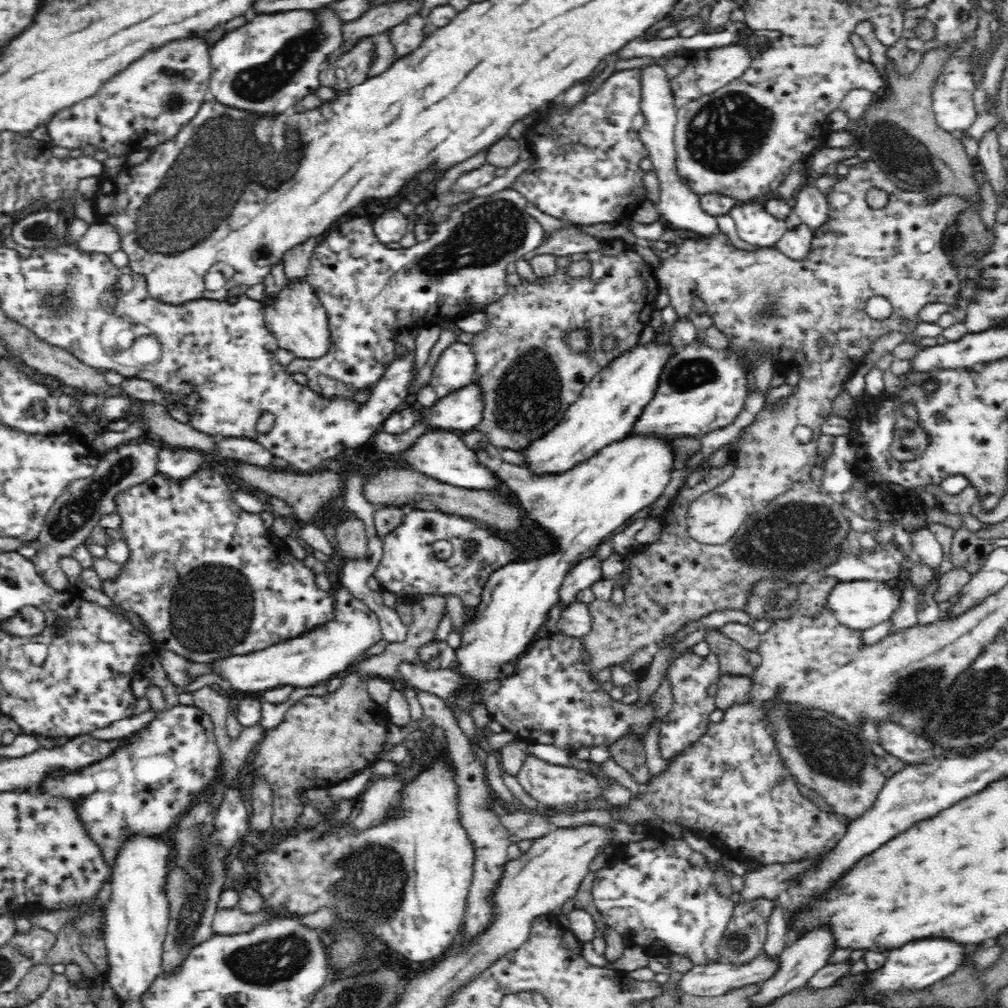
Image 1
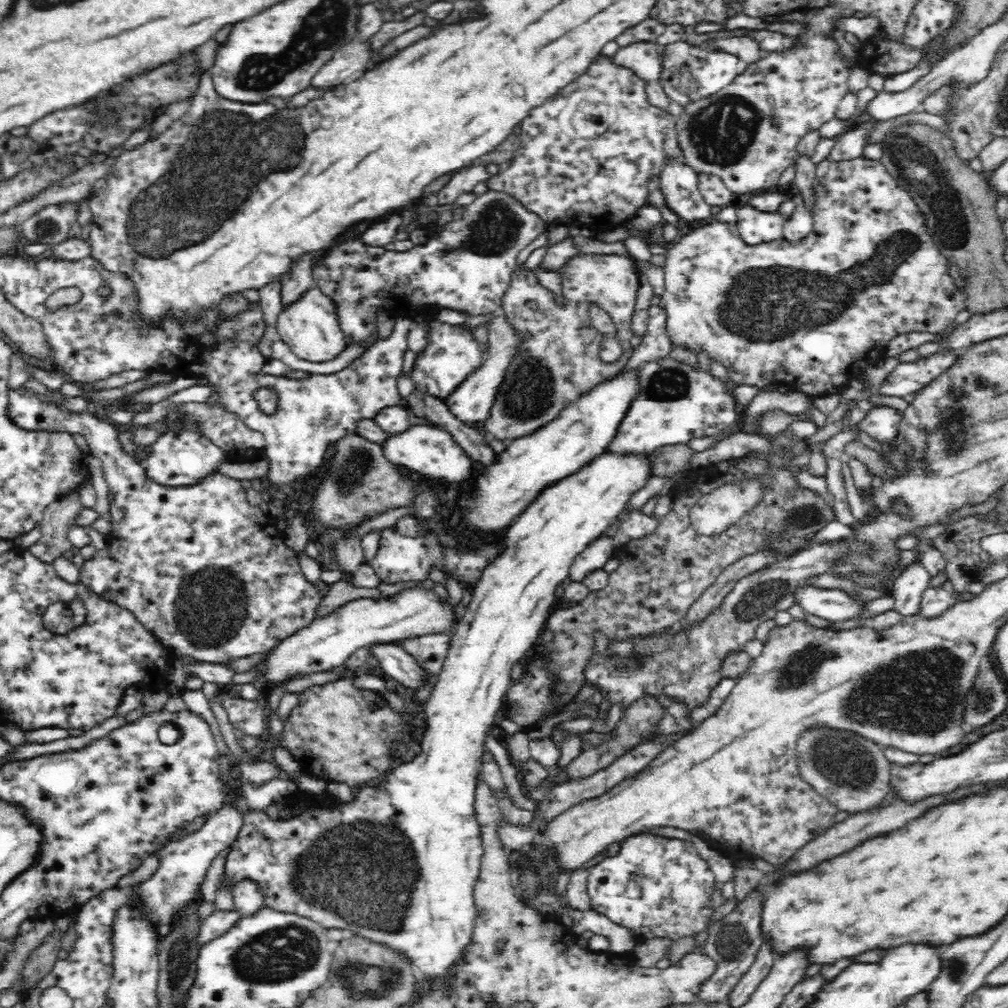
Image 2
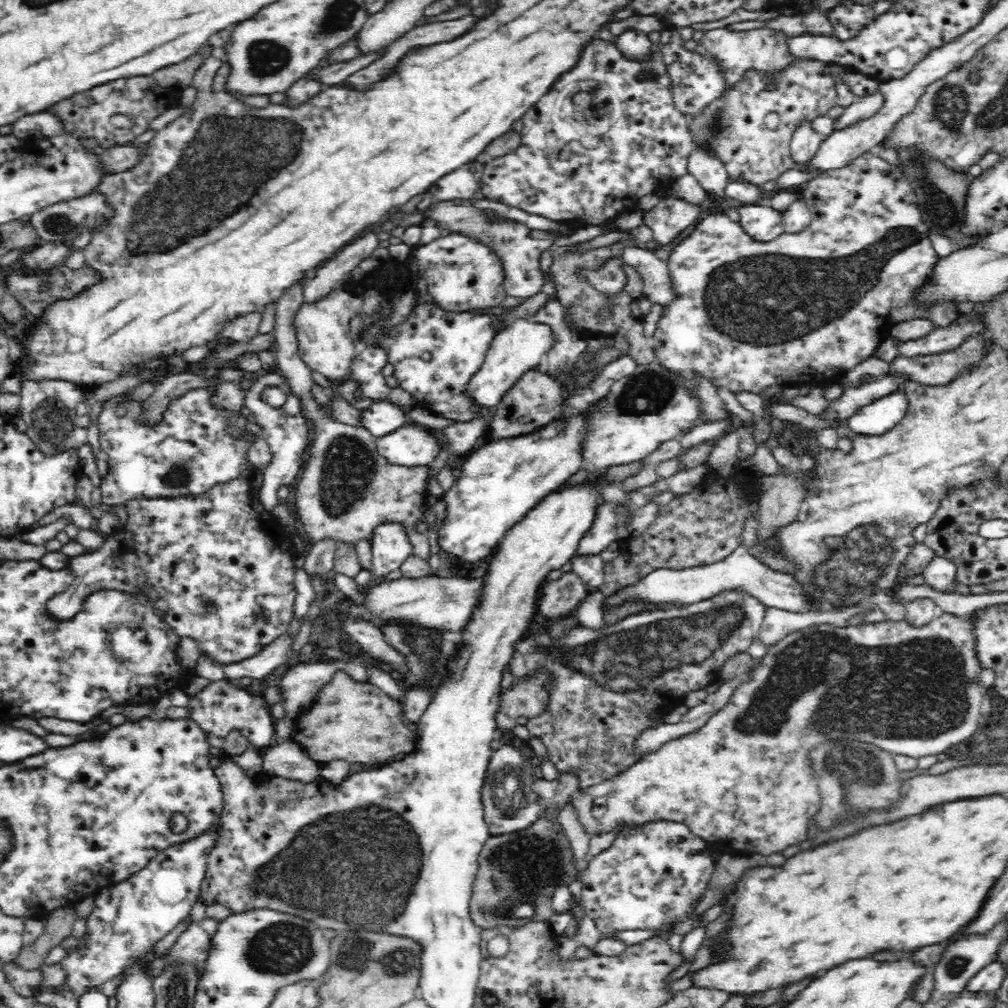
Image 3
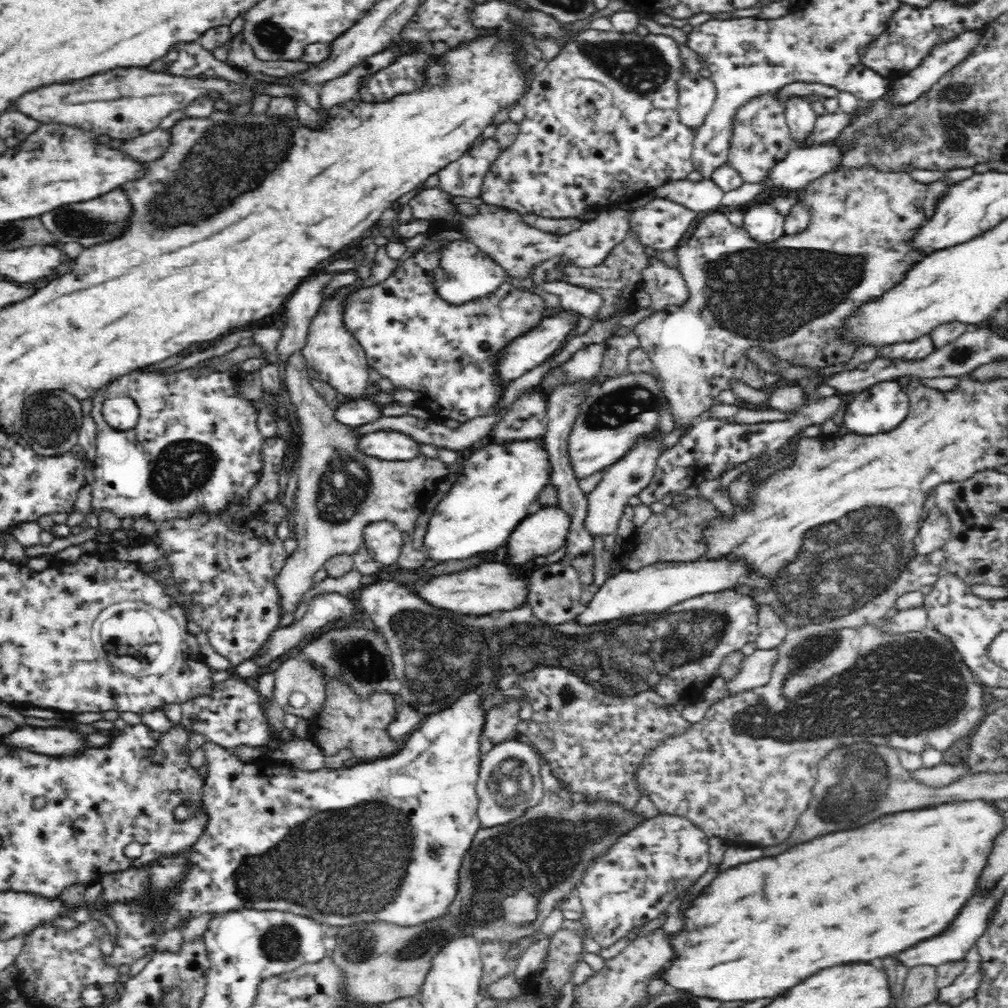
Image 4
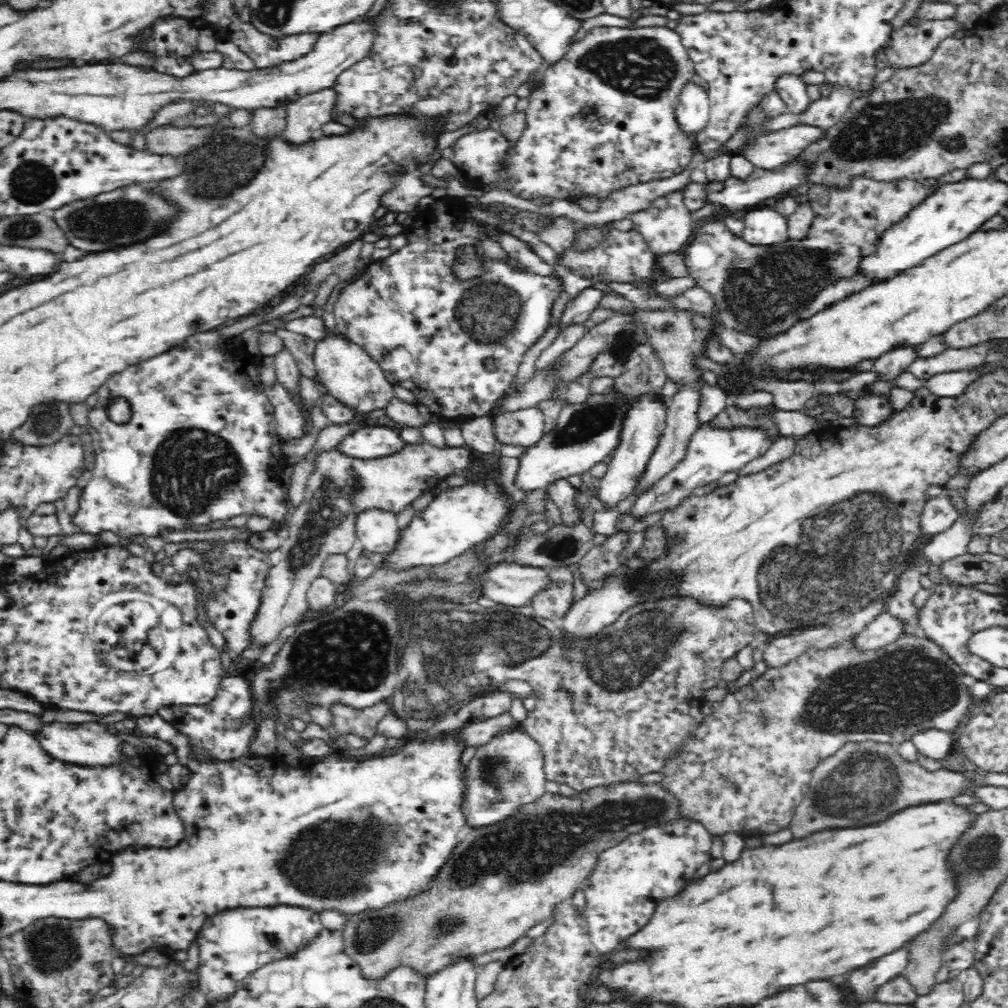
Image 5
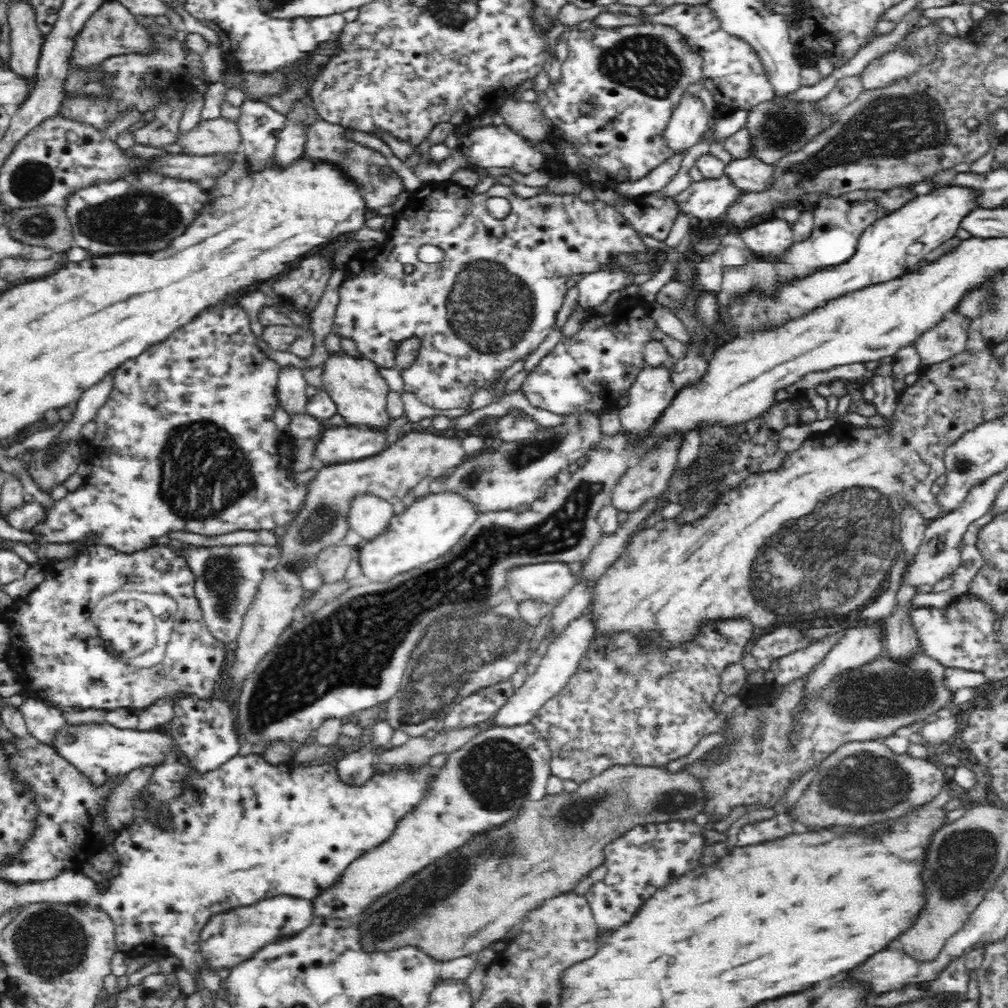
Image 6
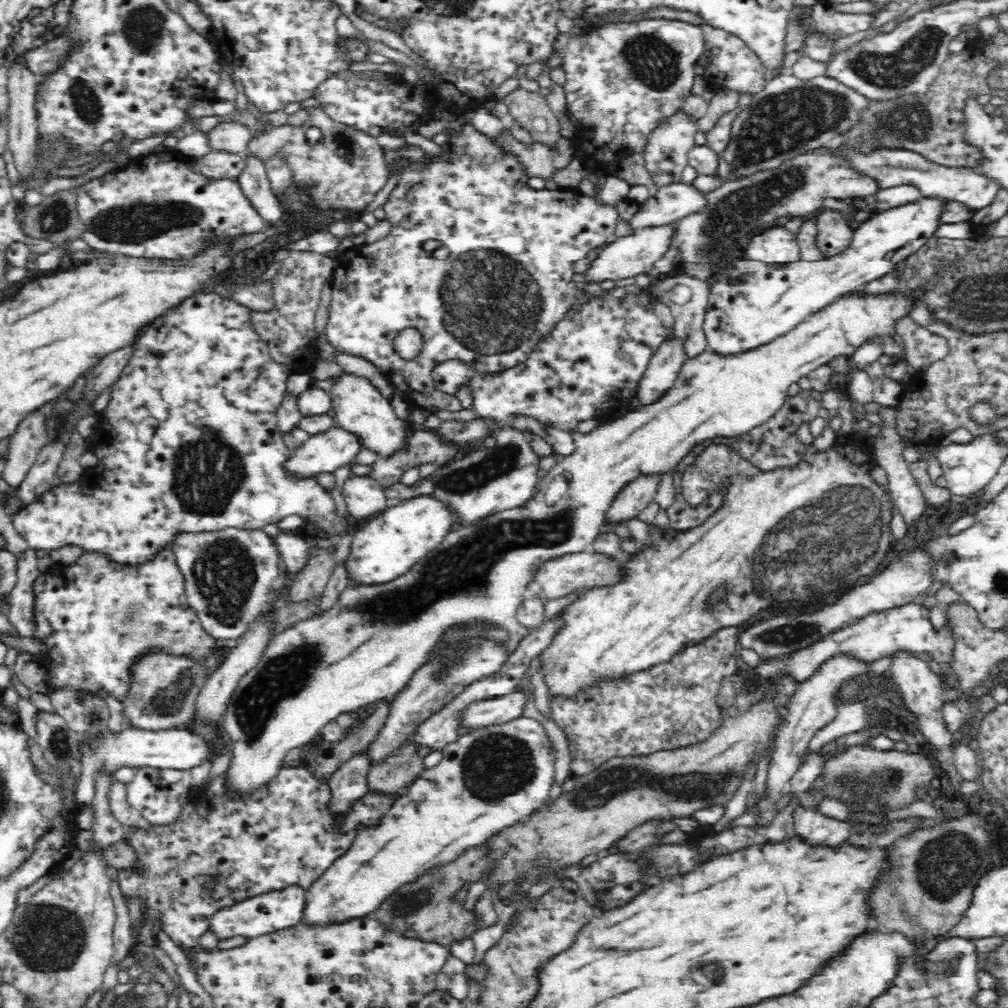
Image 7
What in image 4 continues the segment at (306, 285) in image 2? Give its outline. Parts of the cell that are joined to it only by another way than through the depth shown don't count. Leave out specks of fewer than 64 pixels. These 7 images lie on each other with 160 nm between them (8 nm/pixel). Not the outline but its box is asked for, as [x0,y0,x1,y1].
[273,353,460,615]

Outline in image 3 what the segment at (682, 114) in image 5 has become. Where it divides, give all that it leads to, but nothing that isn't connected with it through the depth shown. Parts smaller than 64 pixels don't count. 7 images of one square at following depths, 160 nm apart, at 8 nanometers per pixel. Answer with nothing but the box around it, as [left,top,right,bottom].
[659,28,725,119]

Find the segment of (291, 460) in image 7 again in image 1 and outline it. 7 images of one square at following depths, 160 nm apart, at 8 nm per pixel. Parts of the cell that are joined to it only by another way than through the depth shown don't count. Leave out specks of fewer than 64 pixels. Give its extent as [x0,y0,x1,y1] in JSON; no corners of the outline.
[402,428,496,490]

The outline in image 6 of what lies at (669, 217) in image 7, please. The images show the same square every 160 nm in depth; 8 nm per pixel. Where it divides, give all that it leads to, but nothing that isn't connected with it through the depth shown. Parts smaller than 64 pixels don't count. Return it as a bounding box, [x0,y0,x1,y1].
[665,174,741,220]

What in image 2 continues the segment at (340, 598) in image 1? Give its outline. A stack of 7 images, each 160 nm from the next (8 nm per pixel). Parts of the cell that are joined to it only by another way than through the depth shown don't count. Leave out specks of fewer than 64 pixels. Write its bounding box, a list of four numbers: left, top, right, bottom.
[259,587,462,682]

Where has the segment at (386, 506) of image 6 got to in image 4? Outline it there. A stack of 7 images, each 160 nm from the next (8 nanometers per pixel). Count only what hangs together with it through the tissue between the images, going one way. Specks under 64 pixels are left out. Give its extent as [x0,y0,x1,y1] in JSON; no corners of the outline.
[362,520,402,568]

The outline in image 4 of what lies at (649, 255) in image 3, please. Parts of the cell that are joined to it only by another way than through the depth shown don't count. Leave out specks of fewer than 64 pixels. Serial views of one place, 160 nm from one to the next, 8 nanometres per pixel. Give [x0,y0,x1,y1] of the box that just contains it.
[616,255,690,335]

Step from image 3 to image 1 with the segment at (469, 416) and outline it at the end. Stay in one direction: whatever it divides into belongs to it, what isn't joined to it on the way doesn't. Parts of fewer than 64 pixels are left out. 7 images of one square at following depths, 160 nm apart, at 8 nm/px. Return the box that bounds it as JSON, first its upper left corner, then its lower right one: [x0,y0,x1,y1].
[428,341,477,399]

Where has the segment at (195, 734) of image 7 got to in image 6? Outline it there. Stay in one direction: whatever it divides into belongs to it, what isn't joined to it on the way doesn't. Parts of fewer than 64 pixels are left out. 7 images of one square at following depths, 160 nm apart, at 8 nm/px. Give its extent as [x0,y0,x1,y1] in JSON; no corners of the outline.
[56,723,184,787]

